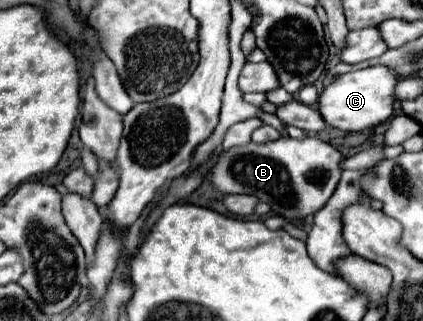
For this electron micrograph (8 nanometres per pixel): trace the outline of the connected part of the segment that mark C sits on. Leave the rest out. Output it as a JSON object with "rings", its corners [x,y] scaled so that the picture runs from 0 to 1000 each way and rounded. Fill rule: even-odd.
{"rings":[[[887,202],[887,209],[868,209],[868,215],[801,234],[759,290],[754,346],[783,396],[797,396],[811,408],[858,408],[858,402],[901,389],[929,358],[939,246],[943,240],[924,215],[910,215],[905,202]]]}

